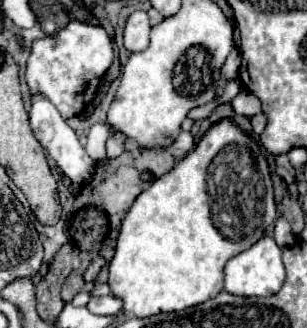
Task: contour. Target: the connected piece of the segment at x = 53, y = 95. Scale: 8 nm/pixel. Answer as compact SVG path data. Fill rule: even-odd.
M71 21L55 35L45 35L33 41L27 59L25 81L33 95L43 95L49 99L67 121L79 117L85 107L97 97L99 83L113 63L113 45L107 31L101 25L87 25L81 21Z

